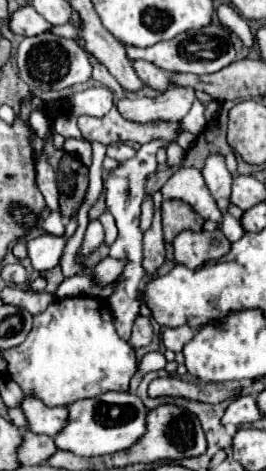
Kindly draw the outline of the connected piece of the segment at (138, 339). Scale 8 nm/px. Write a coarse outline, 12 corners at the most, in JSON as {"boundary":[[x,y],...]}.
{"boundary":[[136,317],[130,345],[146,347],[154,329],[150,317]]}

